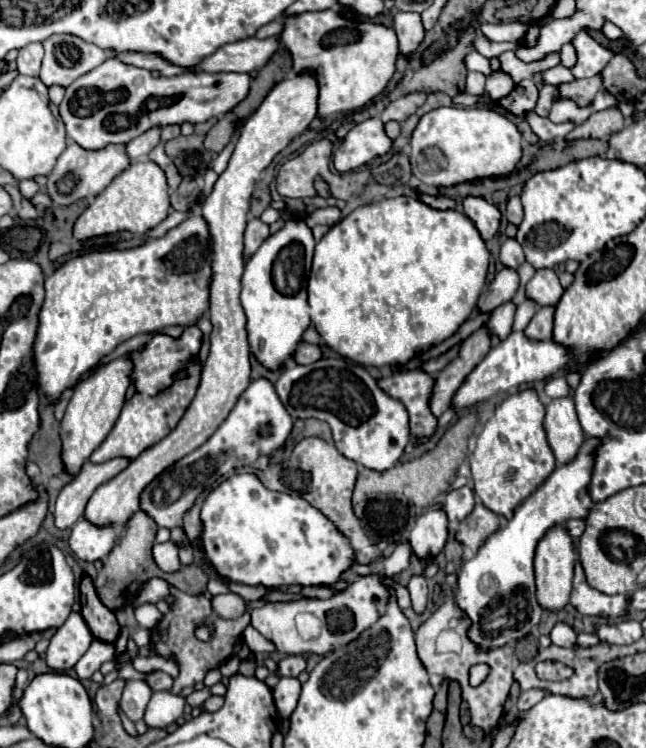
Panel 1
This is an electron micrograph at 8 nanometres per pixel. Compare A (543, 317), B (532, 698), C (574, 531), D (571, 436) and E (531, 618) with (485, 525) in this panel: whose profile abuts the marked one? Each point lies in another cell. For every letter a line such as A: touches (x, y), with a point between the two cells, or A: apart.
A: apart
B: apart
C: apart
D: apart
E: touches (486, 539)

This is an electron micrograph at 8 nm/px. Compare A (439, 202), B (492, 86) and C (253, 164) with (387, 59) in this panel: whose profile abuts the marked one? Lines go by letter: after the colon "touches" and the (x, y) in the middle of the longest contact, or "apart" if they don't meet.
A: apart
B: apart
C: touches (317, 87)

